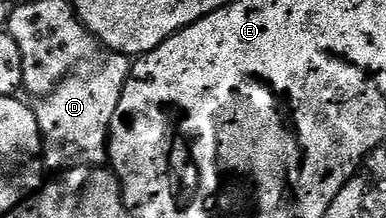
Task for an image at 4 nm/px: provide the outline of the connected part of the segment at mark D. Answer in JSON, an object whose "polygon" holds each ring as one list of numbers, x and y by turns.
{"polygon":[[110,53,99,69,83,77,65,77,46,97,37,98,34,114,42,136,41,164,53,171,68,169,92,169,107,164,110,152,110,128,112,115,124,91,124,83,130,78,131,58,125,53]]}

